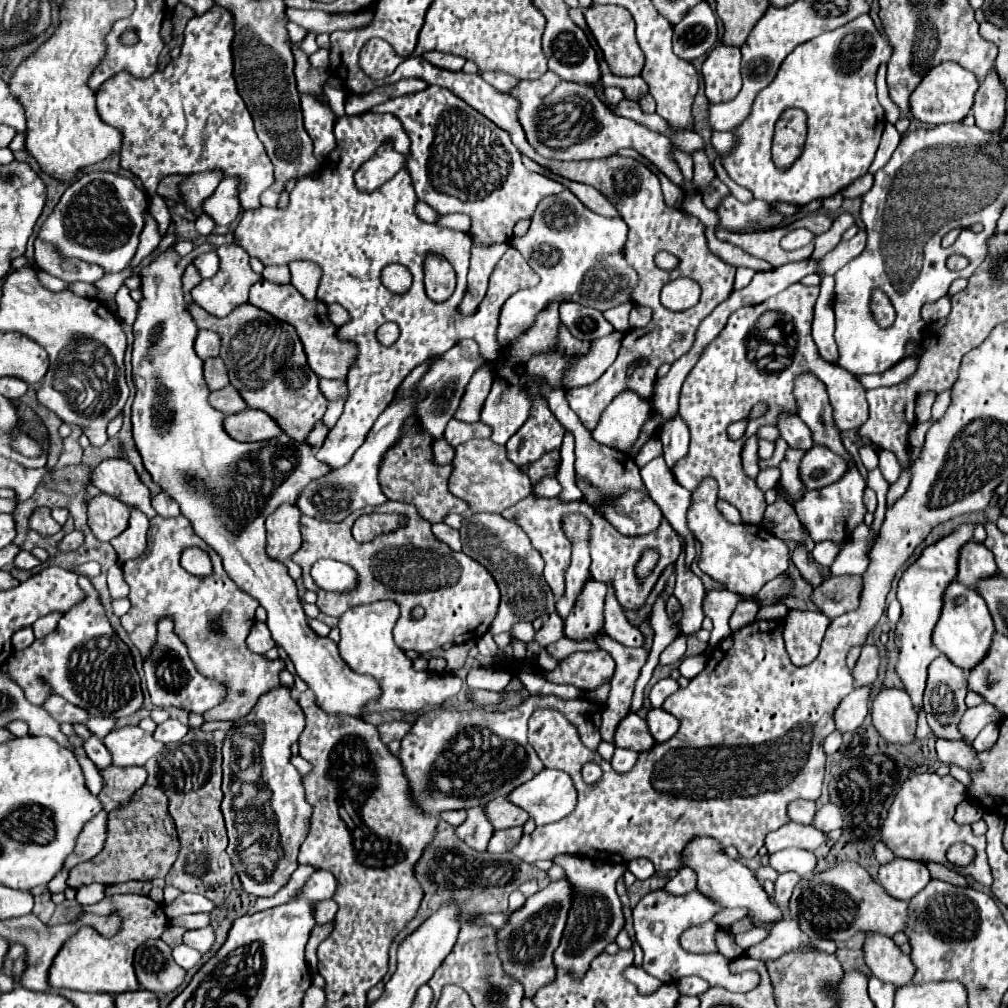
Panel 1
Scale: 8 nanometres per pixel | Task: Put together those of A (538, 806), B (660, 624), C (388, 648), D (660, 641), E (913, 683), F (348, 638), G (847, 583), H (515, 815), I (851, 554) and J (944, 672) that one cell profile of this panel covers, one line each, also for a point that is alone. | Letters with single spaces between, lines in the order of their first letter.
A
B D
C F
E
G
H
I
J

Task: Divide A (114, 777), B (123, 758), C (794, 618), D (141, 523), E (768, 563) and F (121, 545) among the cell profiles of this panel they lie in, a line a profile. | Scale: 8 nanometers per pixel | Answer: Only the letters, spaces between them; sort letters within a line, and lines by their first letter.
A
B
C
D F
E

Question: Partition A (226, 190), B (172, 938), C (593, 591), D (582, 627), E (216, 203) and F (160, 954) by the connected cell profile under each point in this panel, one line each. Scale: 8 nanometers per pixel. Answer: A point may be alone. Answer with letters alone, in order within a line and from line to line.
A E
B
C D
F

